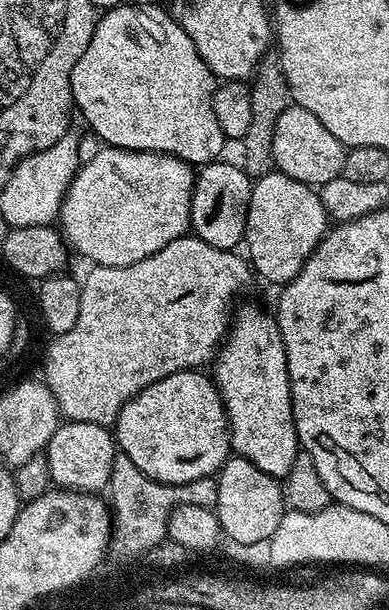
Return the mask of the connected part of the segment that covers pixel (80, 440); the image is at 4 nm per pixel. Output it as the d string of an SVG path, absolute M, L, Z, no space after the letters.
M63 420L46 445L44 456L48 463L50 480L57 488L97 494L110 484L115 452L116 438L107 426Z

